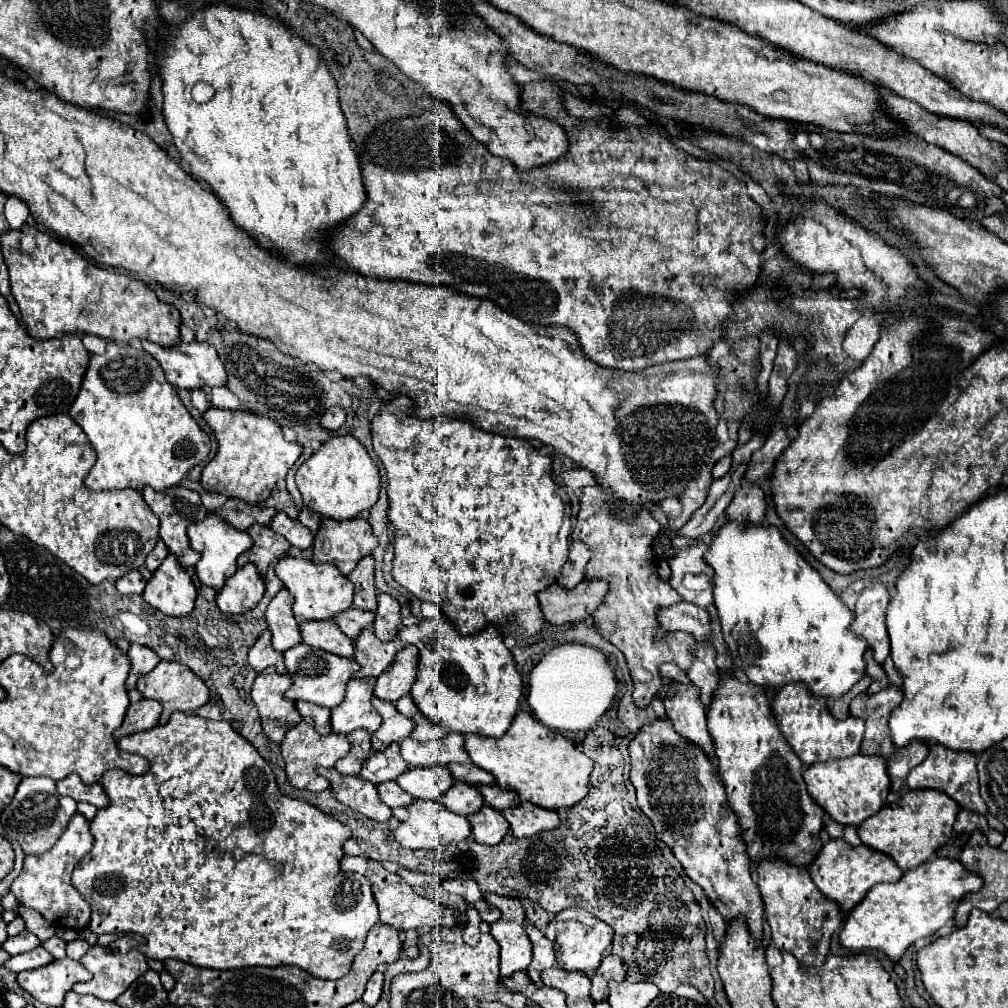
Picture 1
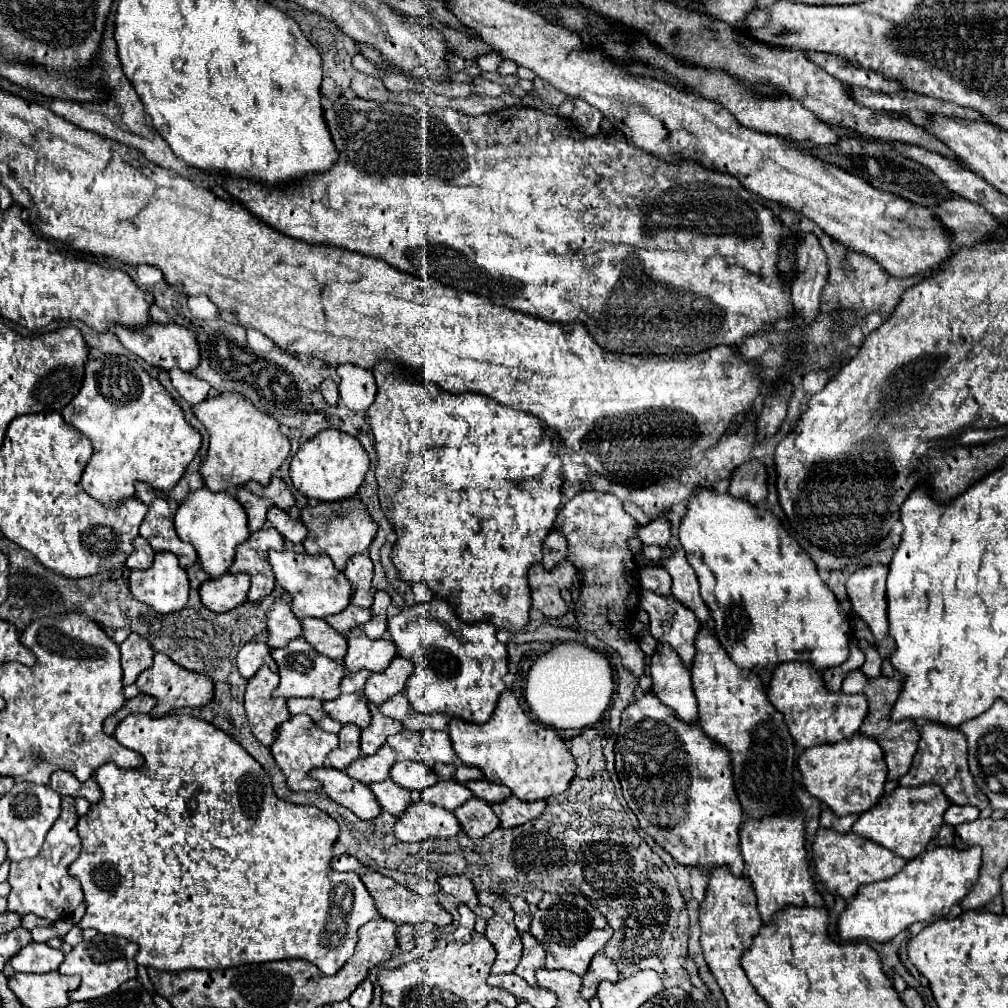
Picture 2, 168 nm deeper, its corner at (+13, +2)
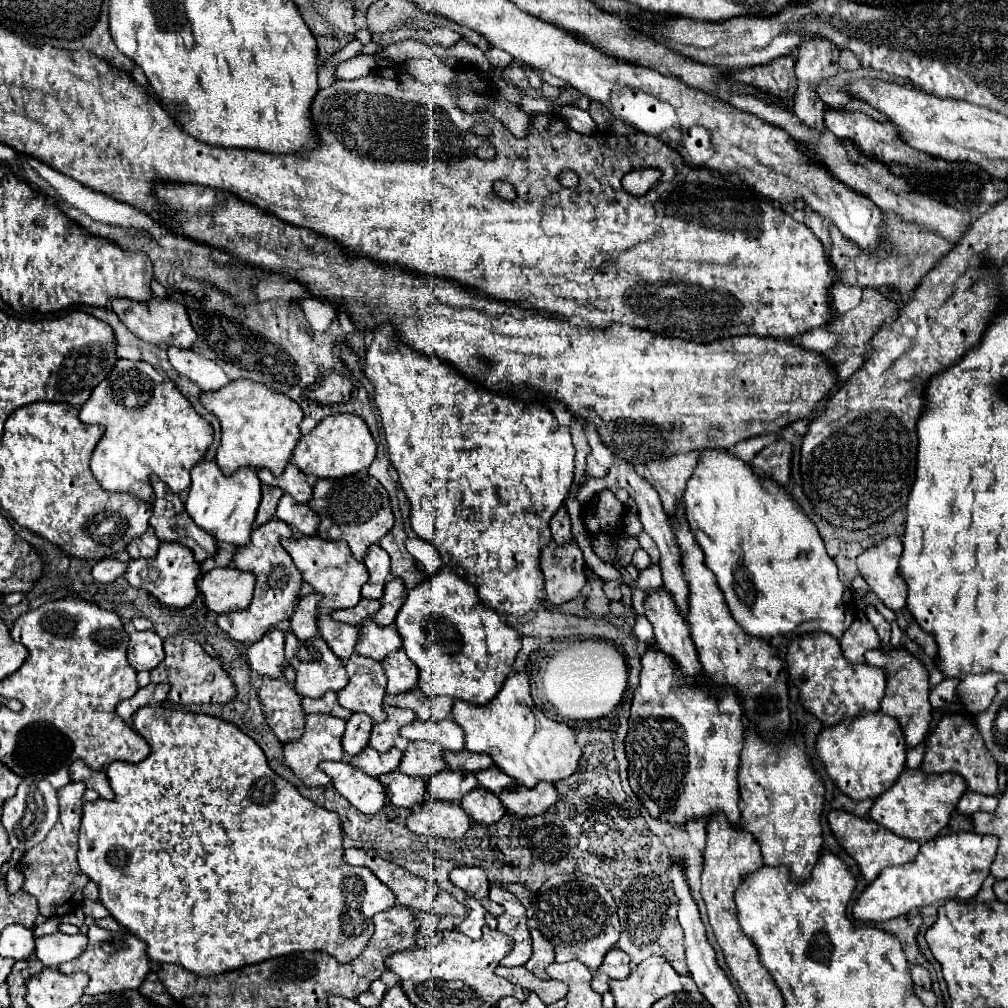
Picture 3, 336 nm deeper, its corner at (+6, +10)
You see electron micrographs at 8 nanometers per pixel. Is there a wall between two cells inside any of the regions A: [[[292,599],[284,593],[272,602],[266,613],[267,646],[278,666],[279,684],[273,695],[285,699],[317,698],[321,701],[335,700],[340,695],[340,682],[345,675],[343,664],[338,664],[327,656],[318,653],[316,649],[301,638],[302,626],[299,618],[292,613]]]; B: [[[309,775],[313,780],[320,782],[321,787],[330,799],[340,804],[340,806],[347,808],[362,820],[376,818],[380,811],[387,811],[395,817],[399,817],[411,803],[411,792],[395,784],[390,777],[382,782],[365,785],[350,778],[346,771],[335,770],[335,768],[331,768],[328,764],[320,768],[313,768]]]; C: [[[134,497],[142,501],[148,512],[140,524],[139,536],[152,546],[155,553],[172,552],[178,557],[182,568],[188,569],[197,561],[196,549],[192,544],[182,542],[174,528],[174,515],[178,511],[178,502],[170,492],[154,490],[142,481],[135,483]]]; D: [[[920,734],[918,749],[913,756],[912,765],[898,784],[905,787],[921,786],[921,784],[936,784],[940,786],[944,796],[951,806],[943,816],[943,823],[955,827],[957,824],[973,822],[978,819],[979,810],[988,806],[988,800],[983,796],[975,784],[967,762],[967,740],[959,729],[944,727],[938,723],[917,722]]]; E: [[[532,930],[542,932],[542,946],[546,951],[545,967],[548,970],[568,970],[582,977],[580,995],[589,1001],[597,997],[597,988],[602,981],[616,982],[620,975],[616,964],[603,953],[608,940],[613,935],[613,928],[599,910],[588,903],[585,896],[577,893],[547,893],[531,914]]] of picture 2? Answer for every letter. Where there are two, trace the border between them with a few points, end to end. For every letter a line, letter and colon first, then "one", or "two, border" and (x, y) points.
A: two, border (300, 637), (291, 639), (283, 647), (271, 649)
B: two, border (369, 785), (368, 787), (376, 802), (383, 810)
C: one
D: two, border (951, 804), (968, 804), (979, 809)
E: two, border (602, 951), (598, 951), (591, 958), (587, 969), (580, 976)

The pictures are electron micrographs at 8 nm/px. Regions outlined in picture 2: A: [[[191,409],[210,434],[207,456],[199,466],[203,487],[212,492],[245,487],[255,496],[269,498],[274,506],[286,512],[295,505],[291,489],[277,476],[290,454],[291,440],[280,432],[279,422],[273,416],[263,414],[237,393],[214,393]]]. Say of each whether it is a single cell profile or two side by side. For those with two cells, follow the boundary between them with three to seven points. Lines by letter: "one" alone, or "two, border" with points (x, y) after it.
A: two, border (276, 475), (267, 484), (262, 485), (251, 480), (245, 487)

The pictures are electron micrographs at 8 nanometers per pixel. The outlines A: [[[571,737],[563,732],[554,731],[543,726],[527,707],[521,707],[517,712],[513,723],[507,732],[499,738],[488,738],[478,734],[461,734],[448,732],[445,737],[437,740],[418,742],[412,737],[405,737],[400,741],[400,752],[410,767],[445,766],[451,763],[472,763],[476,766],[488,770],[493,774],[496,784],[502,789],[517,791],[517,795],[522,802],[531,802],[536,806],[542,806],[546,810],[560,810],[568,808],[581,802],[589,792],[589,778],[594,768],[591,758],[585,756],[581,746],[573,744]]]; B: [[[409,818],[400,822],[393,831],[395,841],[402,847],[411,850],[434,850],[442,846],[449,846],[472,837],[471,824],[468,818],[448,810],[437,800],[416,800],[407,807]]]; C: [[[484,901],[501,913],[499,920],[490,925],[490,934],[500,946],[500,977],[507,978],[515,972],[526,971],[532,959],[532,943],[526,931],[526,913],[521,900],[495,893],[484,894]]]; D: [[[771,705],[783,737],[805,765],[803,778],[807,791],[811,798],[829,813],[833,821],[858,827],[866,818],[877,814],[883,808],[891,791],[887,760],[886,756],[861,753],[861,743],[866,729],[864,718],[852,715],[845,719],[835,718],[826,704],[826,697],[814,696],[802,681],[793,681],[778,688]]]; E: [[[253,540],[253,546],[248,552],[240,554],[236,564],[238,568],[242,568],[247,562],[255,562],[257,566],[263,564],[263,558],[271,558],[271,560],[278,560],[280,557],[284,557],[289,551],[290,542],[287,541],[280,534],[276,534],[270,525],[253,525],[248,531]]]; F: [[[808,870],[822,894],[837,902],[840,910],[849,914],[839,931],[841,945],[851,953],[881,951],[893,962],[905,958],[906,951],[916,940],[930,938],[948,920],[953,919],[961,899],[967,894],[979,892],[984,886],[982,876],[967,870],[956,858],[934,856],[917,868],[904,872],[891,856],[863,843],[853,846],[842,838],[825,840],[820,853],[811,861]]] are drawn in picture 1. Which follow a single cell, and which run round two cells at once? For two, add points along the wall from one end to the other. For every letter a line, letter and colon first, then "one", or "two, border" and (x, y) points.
A: two, border (464, 735), (463, 747), (472, 762)
B: one
C: one
D: two, border (860, 751), (846, 757), (816, 761), (805, 766)
E: one
F: two, border (904, 872), (895, 881), (879, 882), (873, 885), (849, 913)

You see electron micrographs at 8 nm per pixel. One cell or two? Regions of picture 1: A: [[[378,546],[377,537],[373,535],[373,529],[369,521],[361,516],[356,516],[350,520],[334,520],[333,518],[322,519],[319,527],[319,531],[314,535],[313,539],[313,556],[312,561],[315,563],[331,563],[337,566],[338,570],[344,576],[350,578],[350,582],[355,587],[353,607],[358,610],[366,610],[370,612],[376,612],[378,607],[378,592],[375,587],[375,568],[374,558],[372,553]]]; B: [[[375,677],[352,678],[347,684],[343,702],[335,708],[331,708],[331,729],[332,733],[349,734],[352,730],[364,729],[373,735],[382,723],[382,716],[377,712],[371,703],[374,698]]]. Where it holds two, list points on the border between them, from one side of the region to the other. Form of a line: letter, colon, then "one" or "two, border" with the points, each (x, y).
A: two, border (371, 555), (365, 555), (348, 575)
B: one

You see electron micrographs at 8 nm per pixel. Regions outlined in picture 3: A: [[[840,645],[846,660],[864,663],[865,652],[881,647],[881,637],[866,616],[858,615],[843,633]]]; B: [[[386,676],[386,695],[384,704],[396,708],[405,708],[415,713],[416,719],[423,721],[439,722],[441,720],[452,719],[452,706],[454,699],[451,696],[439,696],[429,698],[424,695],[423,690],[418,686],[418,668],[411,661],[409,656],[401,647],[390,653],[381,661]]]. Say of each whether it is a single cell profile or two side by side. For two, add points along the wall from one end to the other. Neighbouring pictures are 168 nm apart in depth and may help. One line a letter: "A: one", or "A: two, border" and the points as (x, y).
A: one
B: two, border (417, 685), (401, 693), (386, 694)

